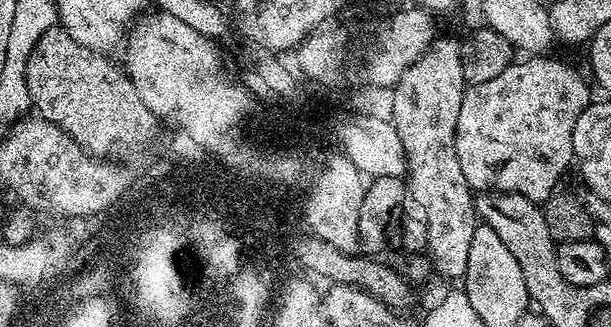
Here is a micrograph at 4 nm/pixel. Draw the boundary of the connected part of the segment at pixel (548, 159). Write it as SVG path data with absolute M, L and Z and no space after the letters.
M528 57L525 58L528 59L525 63L520 63L520 61L513 62L511 67L506 68L502 73L498 73L498 77L494 77L485 83L475 84L465 94L462 101L462 109L458 113L458 125L456 126L456 160L462 165L462 173L473 192L509 191L510 193L518 193L530 201L543 205L547 203L551 195L557 194L558 187L556 187L556 182L563 177L564 170L568 166L570 168L573 166L572 138L574 137L574 125L578 125L578 117L588 108L590 102L588 87L584 84L583 77L574 68L567 67L562 60L544 58L548 57Z

